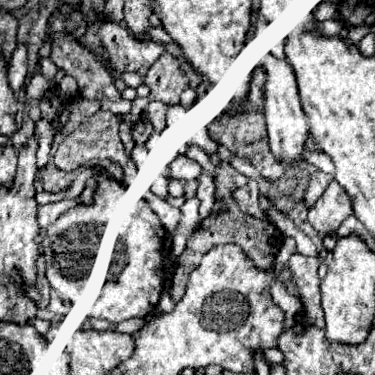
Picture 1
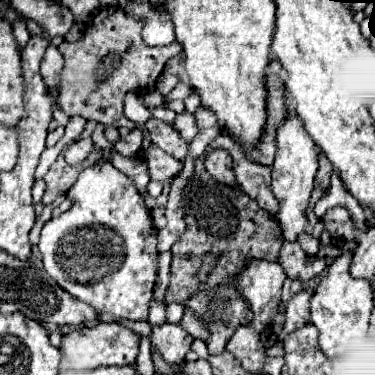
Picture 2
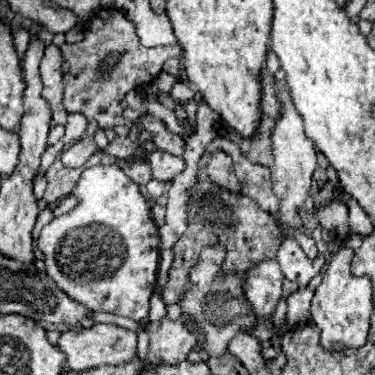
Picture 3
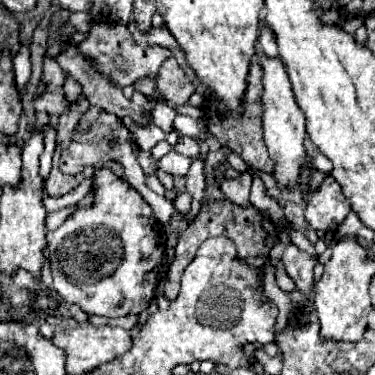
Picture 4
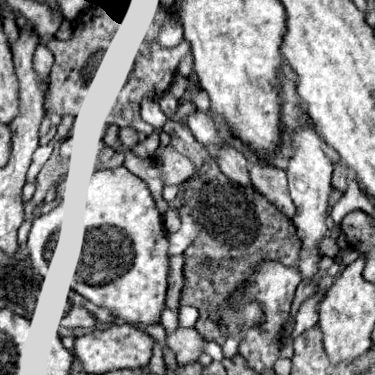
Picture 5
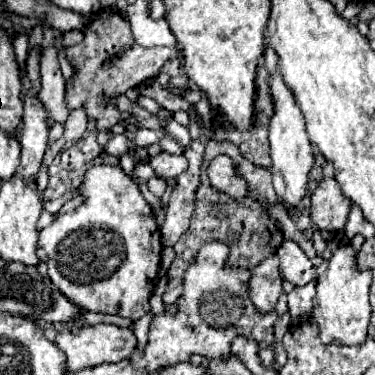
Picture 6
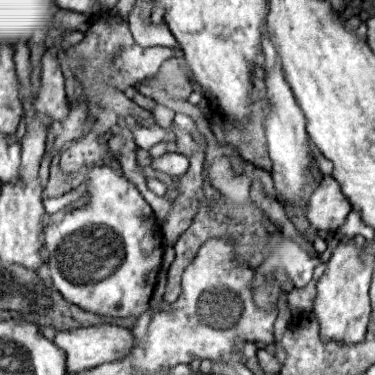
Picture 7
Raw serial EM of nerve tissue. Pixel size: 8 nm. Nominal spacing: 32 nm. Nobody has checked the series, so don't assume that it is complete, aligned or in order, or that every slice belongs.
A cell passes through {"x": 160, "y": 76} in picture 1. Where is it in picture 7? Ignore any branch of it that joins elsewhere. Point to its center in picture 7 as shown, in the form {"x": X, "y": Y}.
{"x": 178, "y": 85}

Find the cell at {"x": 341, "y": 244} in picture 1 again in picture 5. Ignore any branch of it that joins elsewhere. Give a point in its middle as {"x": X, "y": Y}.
{"x": 346, "y": 317}

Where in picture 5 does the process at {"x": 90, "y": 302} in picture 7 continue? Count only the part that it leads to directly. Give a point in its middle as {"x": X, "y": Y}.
{"x": 111, "y": 249}

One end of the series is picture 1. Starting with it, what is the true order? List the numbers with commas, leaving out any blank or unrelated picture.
1, 4, 7, 6, 3, 2, 5

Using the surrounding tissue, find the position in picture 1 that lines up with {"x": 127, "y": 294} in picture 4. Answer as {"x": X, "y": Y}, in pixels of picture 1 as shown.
{"x": 132, "y": 298}

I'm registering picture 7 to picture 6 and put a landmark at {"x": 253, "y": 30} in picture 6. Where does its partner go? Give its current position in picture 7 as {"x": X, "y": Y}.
{"x": 253, "y": 30}

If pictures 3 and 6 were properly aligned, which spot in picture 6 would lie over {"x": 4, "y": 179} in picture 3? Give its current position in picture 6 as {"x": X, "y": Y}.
{"x": 4, "y": 179}

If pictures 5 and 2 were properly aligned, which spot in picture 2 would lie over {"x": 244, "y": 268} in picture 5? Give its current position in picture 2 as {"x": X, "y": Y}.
{"x": 226, "y": 264}

